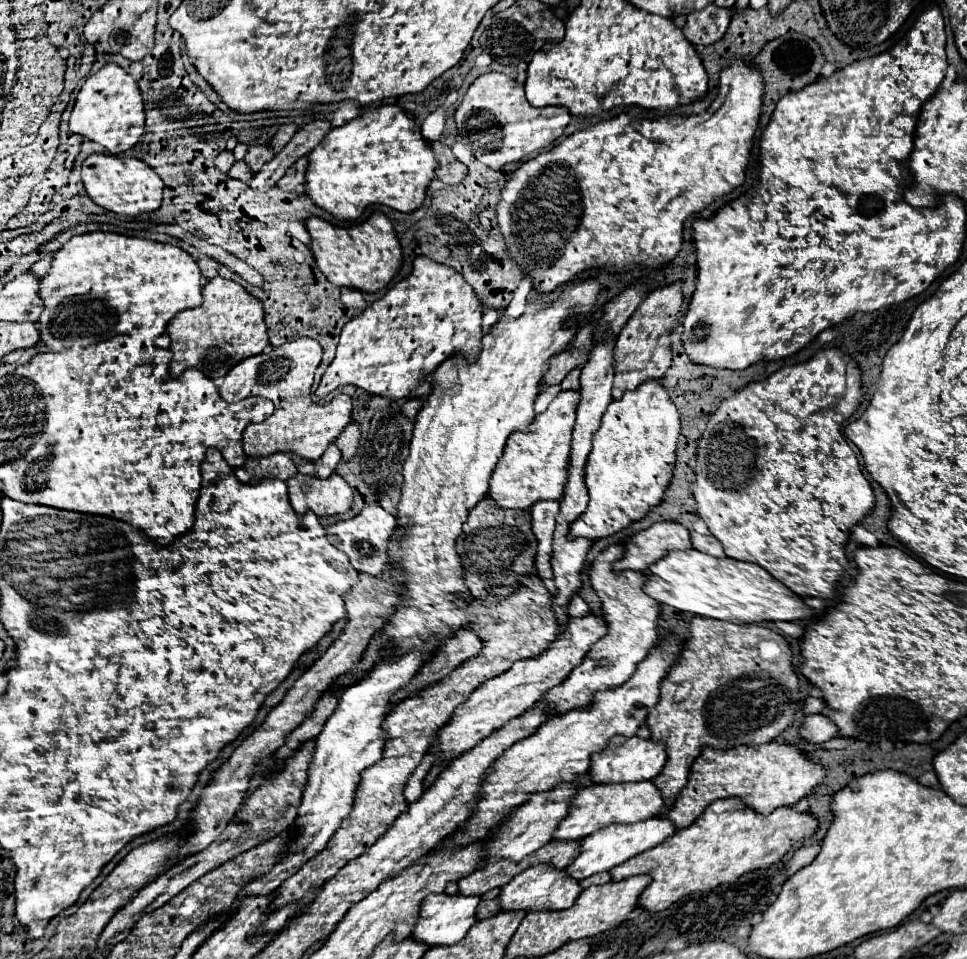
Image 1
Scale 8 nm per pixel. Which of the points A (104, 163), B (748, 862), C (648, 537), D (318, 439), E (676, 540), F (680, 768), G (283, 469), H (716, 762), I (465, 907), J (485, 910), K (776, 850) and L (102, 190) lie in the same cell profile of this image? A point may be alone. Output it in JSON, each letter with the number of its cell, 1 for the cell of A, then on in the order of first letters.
{"A":1,"B":2,"C":3,"D":4,"E":3,"F":5,"G":6,"H":7,"I":8,"J":9,"K":2,"L":1}

